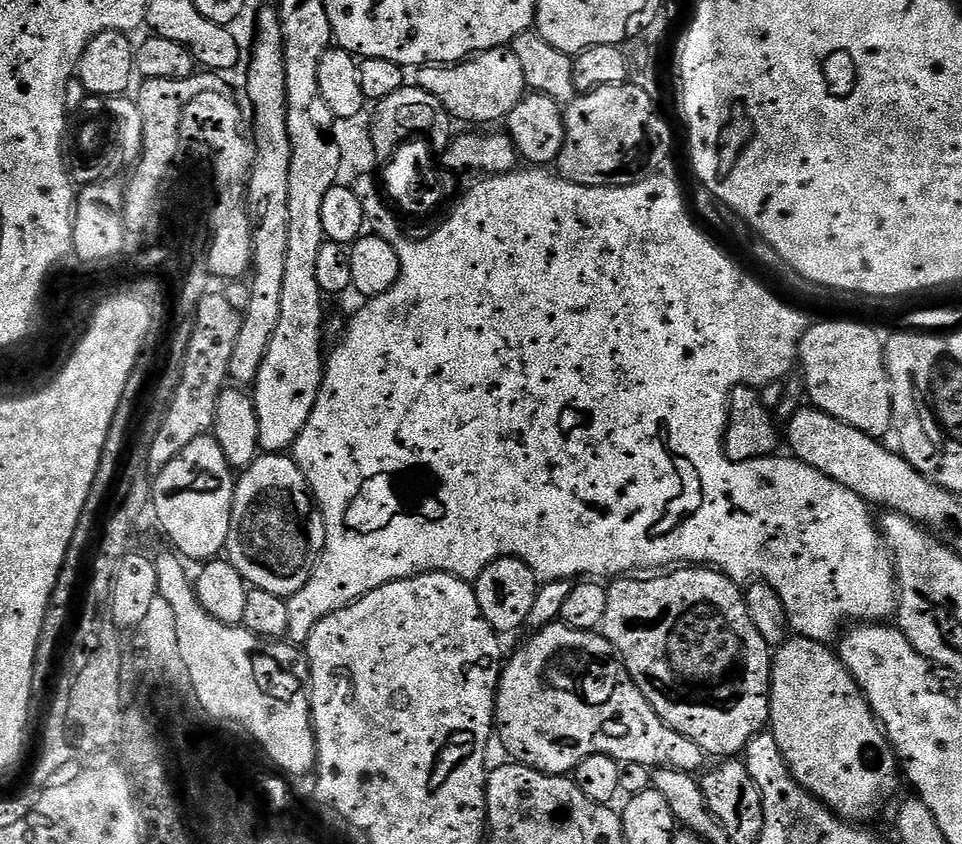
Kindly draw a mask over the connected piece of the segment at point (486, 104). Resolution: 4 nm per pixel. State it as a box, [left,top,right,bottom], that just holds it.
[415,47,529,124]

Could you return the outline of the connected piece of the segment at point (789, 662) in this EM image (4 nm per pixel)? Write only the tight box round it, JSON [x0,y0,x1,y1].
[770,635,902,822]

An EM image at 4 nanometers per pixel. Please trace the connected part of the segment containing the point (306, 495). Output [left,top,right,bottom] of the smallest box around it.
[226,454,325,598]

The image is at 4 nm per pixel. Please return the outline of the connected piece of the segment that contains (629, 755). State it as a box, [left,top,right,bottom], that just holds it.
[494,622,706,776]

